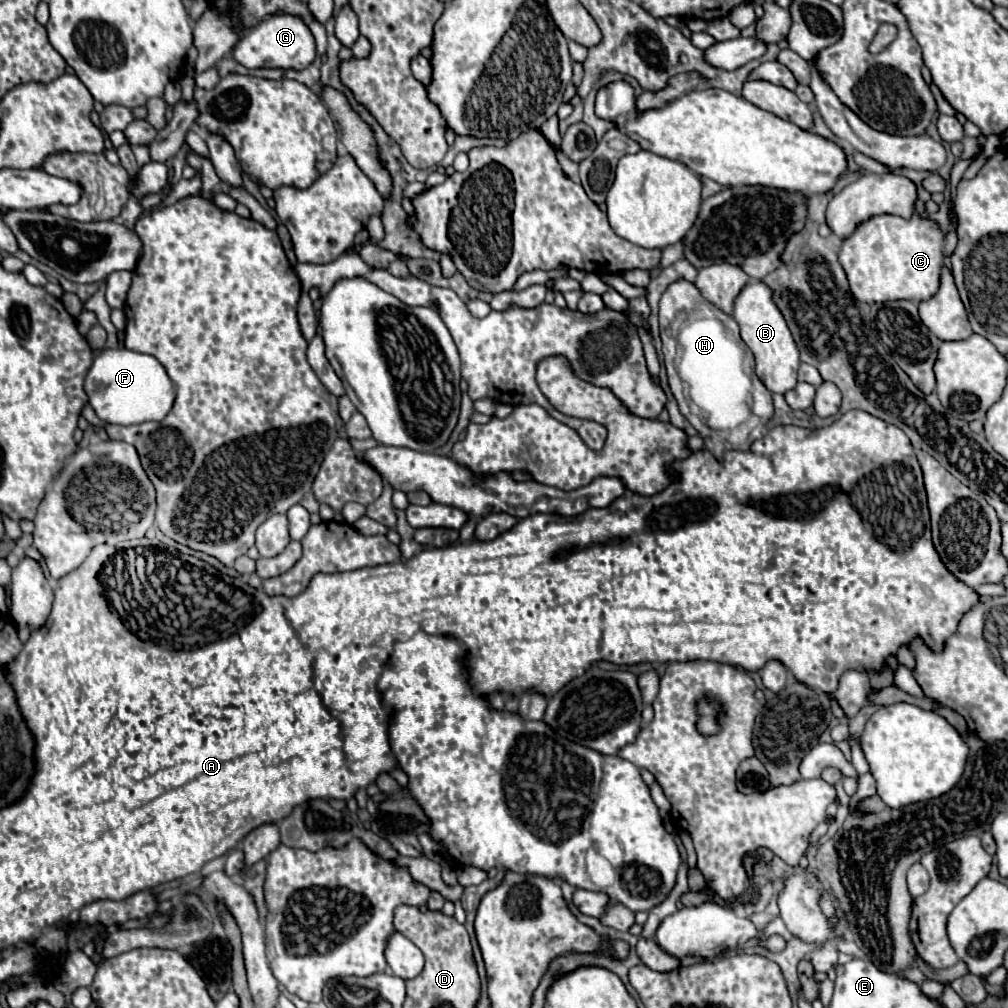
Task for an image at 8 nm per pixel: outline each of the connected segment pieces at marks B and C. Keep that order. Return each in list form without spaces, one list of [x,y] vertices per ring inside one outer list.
[[[761,281],[747,283],[743,291],[735,299],[735,321],[741,327],[741,337],[745,345],[751,349],[755,355],[755,371],[761,383],[771,391],[771,393],[781,393],[785,395],[789,389],[795,389],[797,385],[797,369],[799,369],[799,351],[797,345],[791,337],[791,331],[771,301],[771,291],[767,285]]]
[[[875,215],[863,221],[849,237],[841,241],[839,261],[847,273],[851,293],[861,303],[883,303],[893,299],[923,301],[923,299],[929,299],[939,289],[939,273],[943,265],[943,243],[945,243],[945,237],[931,219],[921,219],[917,215],[913,215],[911,219],[903,219],[897,215]]]

